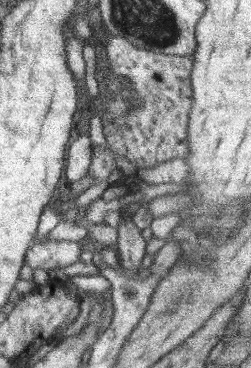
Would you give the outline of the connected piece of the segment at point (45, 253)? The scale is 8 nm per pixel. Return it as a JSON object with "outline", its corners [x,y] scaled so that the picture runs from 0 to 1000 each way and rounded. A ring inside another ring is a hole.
{"outline":[[[191,649],[124,668],[100,715],[127,731],[227,734],[303,715],[319,693],[327,693],[327,666],[315,658]]]}

